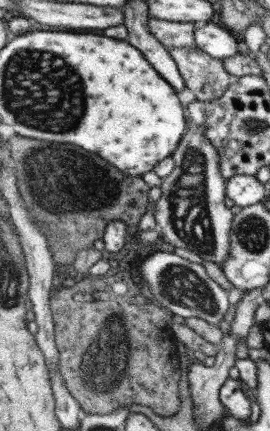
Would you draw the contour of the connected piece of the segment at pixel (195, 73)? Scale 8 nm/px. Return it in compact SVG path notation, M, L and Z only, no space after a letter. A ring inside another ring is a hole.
M171 47L167 50L175 61L184 86L198 101L211 102L219 98L234 79L223 68L221 59L205 54L197 47Z

